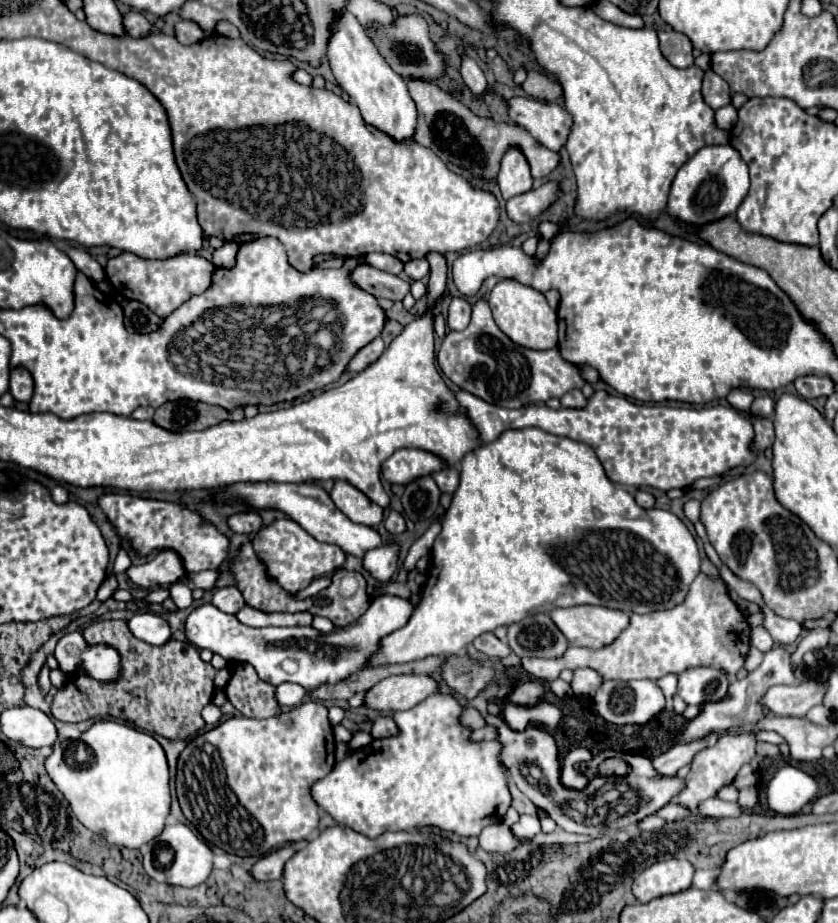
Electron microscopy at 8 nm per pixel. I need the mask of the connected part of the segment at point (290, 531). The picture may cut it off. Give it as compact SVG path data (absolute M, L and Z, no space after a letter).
M275 519L271 525L263 527L251 543L259 561L265 565L265 575L277 581L289 593L297 593L299 589L305 589L313 579L333 573L345 563L347 557L347 553L339 545L321 543L313 539L293 519Z

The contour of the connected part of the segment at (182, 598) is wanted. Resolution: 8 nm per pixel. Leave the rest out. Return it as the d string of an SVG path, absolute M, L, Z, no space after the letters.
M177 581L177 583L171 585L171 599L175 601L175 605L177 605L179 609L187 609L187 607L193 603L191 589L189 589L185 583L181 583L181 581Z

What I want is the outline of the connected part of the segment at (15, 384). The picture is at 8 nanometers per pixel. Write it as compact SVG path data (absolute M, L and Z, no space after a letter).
M23 367L11 369L11 387L9 387L9 391L15 397L15 401L29 401L31 395L33 395L33 377L31 377L31 373Z

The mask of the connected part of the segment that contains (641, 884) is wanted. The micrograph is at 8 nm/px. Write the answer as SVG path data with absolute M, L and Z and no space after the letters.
M661 861L647 867L633 883L633 895L639 903L649 903L651 899L679 893L691 887L693 881L693 865L689 861Z

